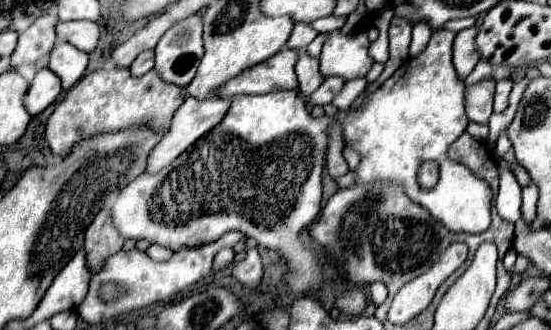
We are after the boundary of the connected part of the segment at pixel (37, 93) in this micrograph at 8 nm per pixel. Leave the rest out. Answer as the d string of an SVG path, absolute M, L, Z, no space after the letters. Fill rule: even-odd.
M42 68L34 82L30 84L30 90L28 90L28 96L24 100L28 112L32 116L44 112L58 96L62 94L62 86L60 86L60 78L50 70L50 68Z

